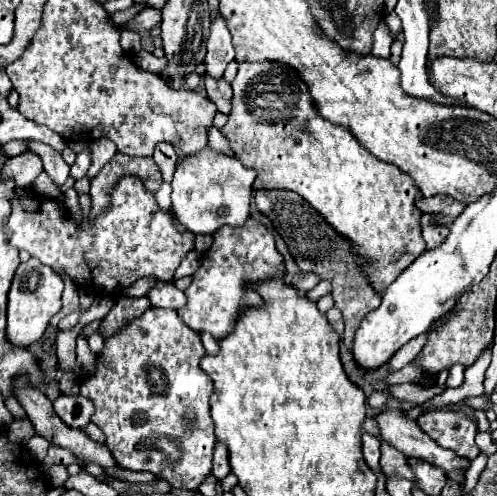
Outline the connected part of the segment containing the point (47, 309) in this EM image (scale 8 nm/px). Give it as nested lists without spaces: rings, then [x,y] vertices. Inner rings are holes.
[[[34,257],[28,259],[26,263],[20,263],[8,293],[6,339],[18,347],[30,347],[38,339],[42,339],[46,327],[50,325],[50,319],[62,309],[62,291],[64,291],[64,281],[60,275],[54,273],[54,269],[50,269],[48,265],[40,263]]]

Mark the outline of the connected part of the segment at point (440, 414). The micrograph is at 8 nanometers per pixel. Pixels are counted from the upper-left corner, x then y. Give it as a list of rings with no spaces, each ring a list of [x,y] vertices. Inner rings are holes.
[[[432,409],[430,413],[418,417],[418,425],[430,435],[430,439],[434,439],[444,449],[452,449],[460,457],[472,461],[480,453],[478,445],[474,443],[478,431],[476,419],[462,411]]]

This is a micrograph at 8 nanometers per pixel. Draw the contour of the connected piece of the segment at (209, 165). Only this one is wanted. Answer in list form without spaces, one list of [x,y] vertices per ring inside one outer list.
[[[206,147],[198,153],[186,155],[178,163],[172,179],[172,211],[194,235],[212,235],[224,225],[240,227],[250,215],[254,179],[256,171],[244,167],[240,159]]]

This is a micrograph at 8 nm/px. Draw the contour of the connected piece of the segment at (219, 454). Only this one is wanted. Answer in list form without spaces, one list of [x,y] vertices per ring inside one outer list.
[[[216,443],[214,447],[214,461],[212,461],[212,475],[216,479],[224,479],[230,473],[230,463],[228,463],[228,451],[224,449],[224,443]]]

